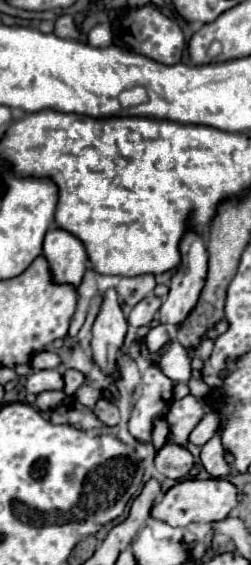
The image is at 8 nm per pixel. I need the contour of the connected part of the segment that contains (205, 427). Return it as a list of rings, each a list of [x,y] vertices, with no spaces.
[[[210,412],[202,418],[202,422],[192,430],[190,442],[196,446],[204,446],[220,428],[220,418],[216,418],[216,412]]]

